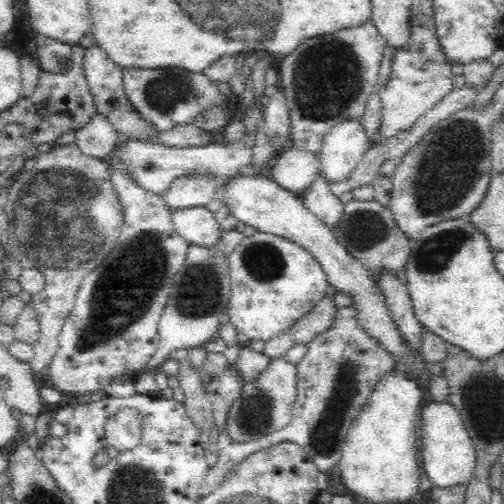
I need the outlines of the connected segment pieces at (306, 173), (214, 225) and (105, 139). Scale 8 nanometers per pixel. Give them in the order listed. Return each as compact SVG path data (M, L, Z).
M290 145L289 150L283 150L268 169L267 176L275 180L288 190L303 192L318 178L320 168L319 151L310 147L296 147Z
M207 206L172 213L172 220L188 242L198 242L207 247L218 246L222 242L225 228Z
M98 113L84 128L75 130L74 142L71 144L86 156L106 161L116 141L115 126L103 114Z

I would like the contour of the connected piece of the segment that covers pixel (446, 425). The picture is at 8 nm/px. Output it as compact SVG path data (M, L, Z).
M430 402L419 414L418 435L422 471L429 476L432 483L443 487L467 483L475 465L475 450L460 413L448 402Z

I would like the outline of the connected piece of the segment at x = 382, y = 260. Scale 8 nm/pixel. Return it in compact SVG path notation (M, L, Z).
M352 199L344 204L344 216L332 229L338 240L351 254L362 258L369 270L374 274L374 266L388 266L403 270L406 258L410 253L410 235L398 225L394 211L389 204L382 204L378 200Z

